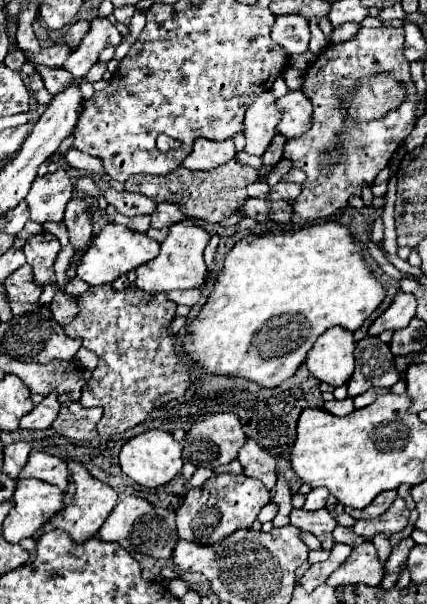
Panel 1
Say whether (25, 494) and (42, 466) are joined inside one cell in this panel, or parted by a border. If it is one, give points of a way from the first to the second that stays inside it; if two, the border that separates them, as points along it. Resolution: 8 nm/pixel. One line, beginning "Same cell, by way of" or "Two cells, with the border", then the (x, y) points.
Two cells, with the border (19, 478), (41, 479), (46, 483), (56, 485), (58, 489), (61, 489), (64, 492)

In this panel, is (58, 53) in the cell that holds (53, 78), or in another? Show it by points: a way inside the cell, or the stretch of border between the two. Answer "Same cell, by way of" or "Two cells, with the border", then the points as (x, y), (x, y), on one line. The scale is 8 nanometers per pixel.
Two cells, with the border (34, 65), (46, 65), (46, 67), (51, 68), (63, 67)

